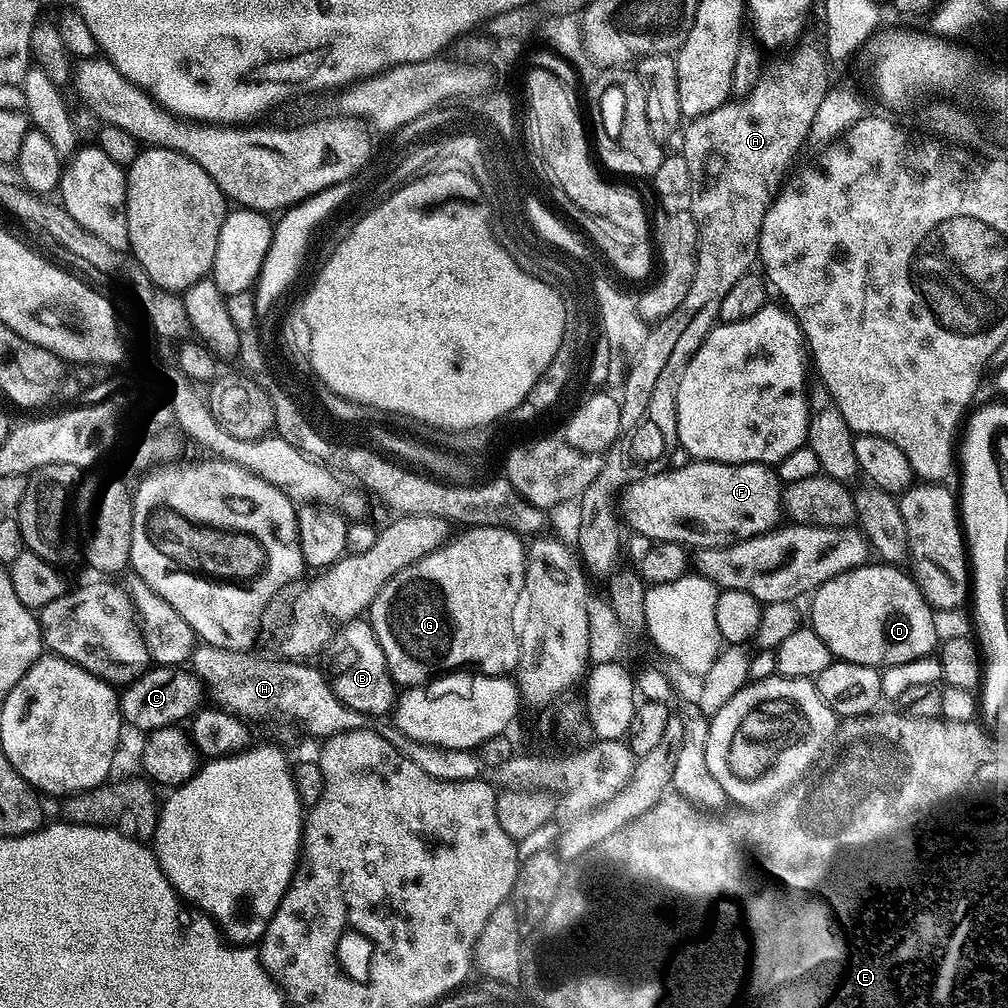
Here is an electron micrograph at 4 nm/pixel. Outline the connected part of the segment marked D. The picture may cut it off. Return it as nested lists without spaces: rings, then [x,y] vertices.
[[[869,562],[862,568],[851,568],[826,582],[811,593],[811,628],[826,642],[833,657],[846,662],[858,662],[862,666],[885,669],[902,662],[914,662],[914,658],[933,655],[937,647],[934,609],[920,592],[915,579],[904,573],[905,569],[883,562]]]

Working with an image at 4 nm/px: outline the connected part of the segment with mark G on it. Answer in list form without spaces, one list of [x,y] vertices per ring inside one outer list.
[[[486,524],[468,526],[457,532],[460,533],[456,537],[453,535],[451,539],[435,548],[433,552],[418,558],[418,562],[406,566],[401,572],[394,574],[394,578],[387,580],[382,586],[382,590],[378,590],[371,608],[366,613],[374,634],[378,638],[378,646],[382,646],[382,654],[386,654],[388,672],[401,689],[419,688],[441,674],[447,674],[453,670],[464,670],[469,666],[478,666],[479,671],[486,676],[508,676],[515,673],[518,666],[518,646],[520,643],[516,637],[512,615],[514,614],[514,602],[518,602],[518,594],[522,590],[522,582],[524,581],[525,541],[515,532],[510,531],[509,528],[499,528]]]

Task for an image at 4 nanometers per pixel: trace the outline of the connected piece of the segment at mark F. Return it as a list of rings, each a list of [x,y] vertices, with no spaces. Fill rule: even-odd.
[[[692,460],[687,462],[681,468],[669,467],[667,470],[654,474],[653,477],[642,478],[640,481],[634,481],[619,493],[618,496],[618,512],[622,517],[623,523],[629,524],[631,531],[638,535],[645,535],[646,538],[653,542],[665,540],[666,542],[674,542],[675,544],[683,544],[685,546],[694,547],[697,550],[706,548],[726,548],[730,544],[737,544],[751,536],[757,536],[763,532],[770,531],[771,528],[777,527],[778,521],[781,519],[782,509],[780,506],[780,494],[782,485],[779,476],[767,464],[715,464],[709,460]]]

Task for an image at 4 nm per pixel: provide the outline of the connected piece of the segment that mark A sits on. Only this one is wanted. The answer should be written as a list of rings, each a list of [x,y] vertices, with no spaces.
[[[760,79],[754,86],[751,95],[743,97],[739,102],[723,104],[706,116],[698,116],[687,121],[684,132],[684,148],[682,155],[686,158],[686,166],[694,173],[701,192],[695,193],[696,205],[690,208],[697,224],[700,225],[698,255],[694,282],[682,302],[684,316],[692,316],[688,320],[688,328],[696,328],[696,336],[704,332],[704,328],[715,328],[718,323],[722,298],[726,298],[726,290],[738,282],[757,263],[760,251],[760,231],[766,218],[768,208],[777,199],[781,191],[780,183],[788,172],[788,167],[796,160],[796,155],[808,143],[810,126],[814,122],[814,114],[818,114],[818,106],[822,106],[822,80],[812,80],[812,84],[802,86],[802,92],[788,94],[780,86],[766,84]]]

